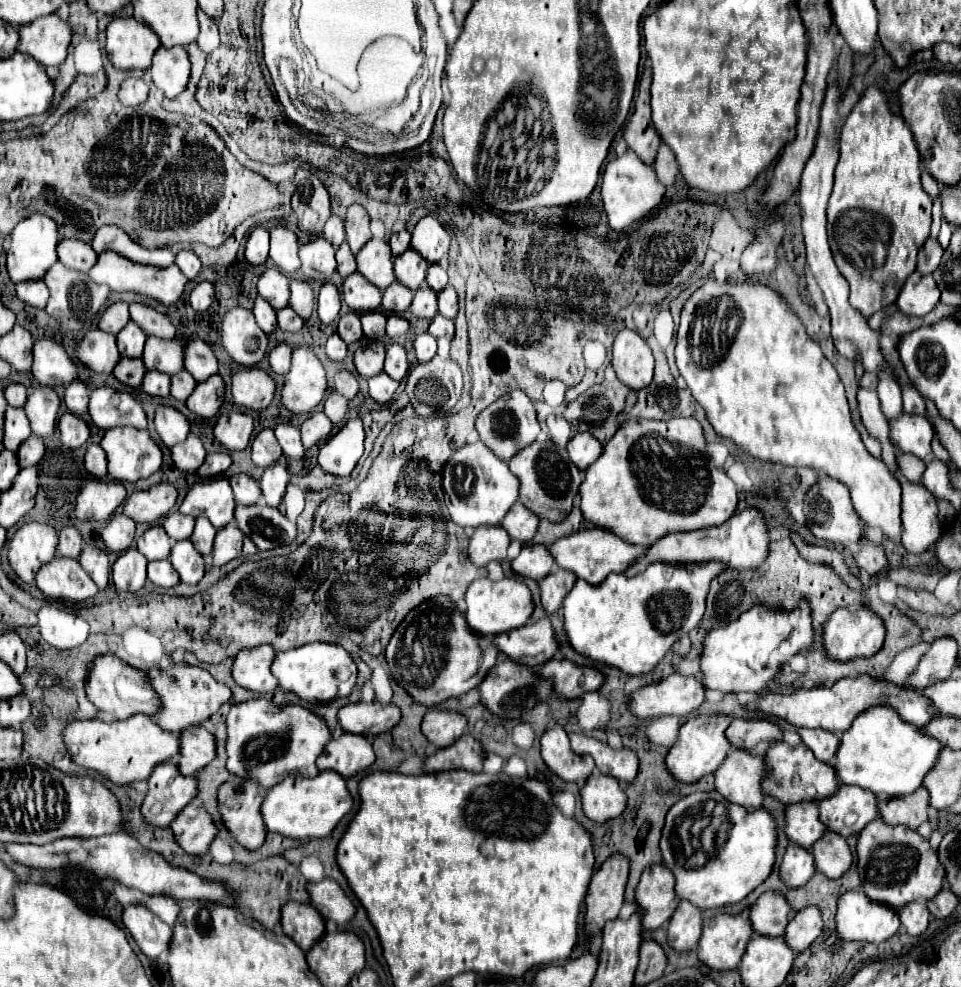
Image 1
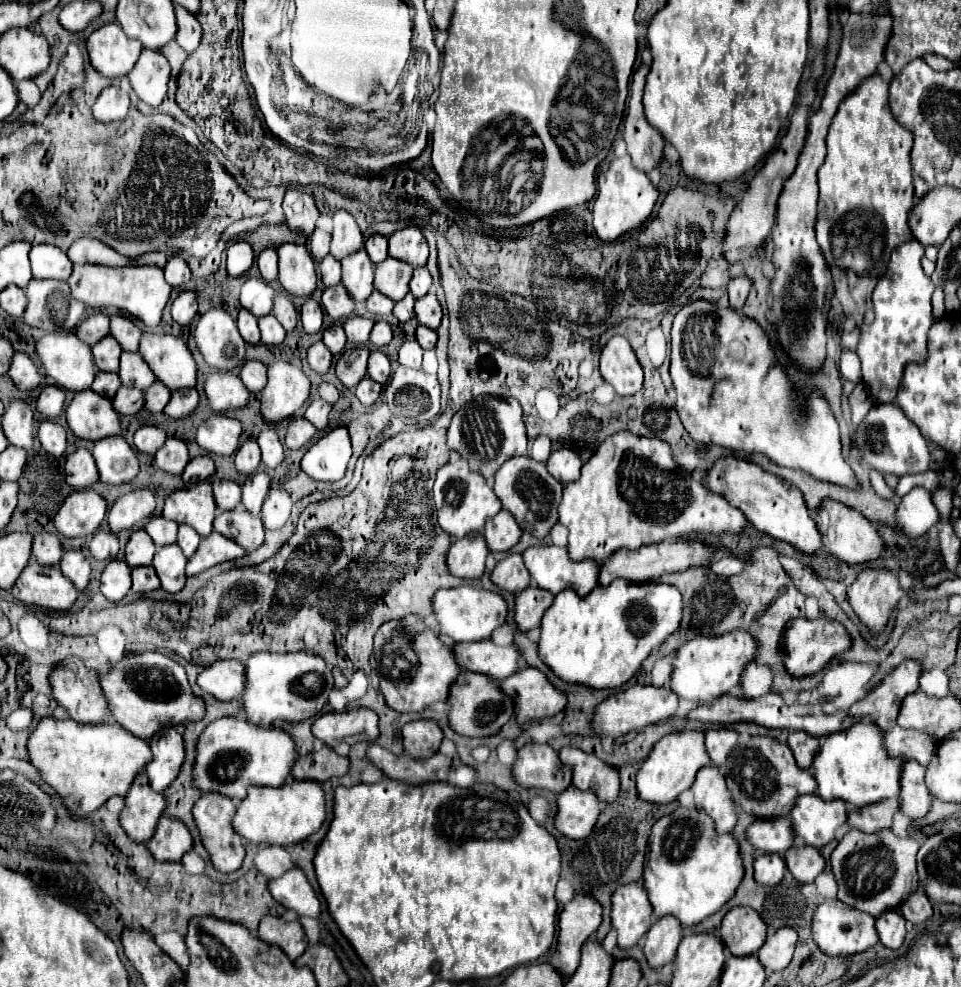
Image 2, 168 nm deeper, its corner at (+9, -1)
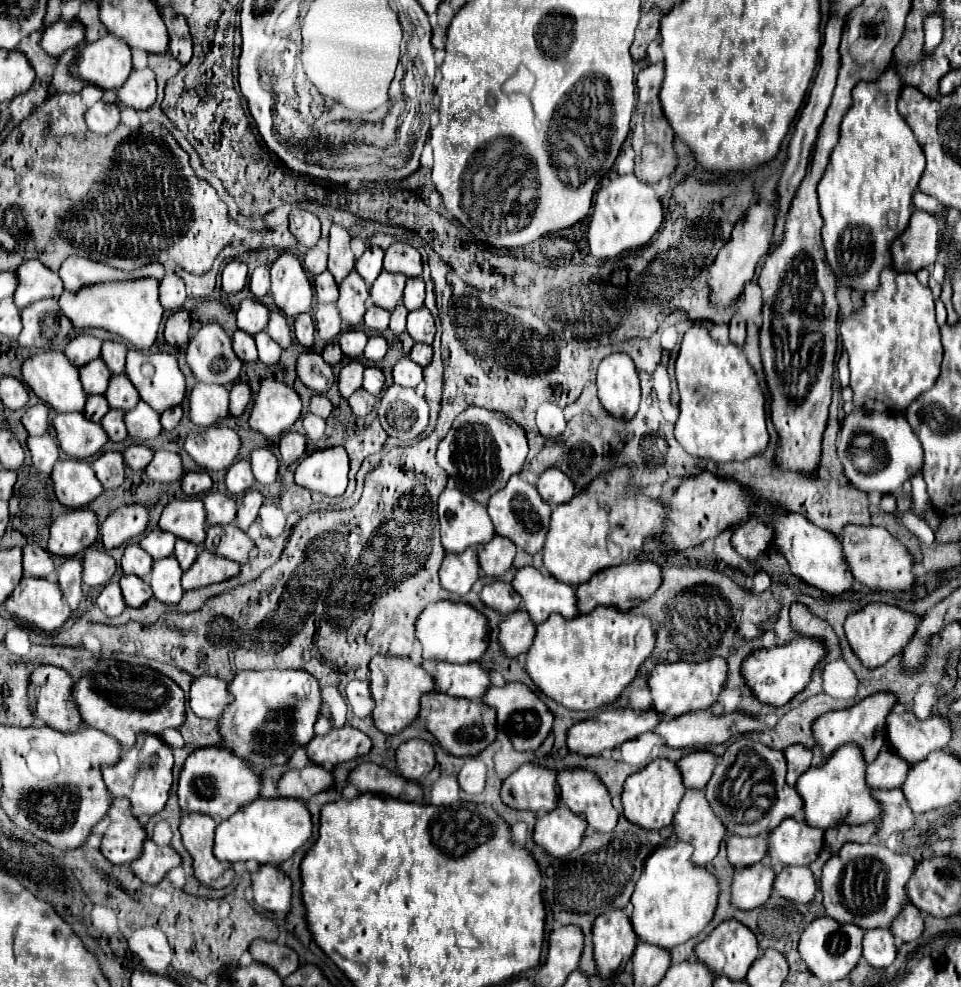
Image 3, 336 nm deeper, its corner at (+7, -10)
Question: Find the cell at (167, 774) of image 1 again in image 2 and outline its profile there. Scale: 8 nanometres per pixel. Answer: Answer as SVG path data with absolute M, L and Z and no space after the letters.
M141 772L135 776L125 800L127 802L121 812L121 826L137 842L151 840L157 828L157 820L167 806L165 796L161 792L155 792L149 786L147 774Z

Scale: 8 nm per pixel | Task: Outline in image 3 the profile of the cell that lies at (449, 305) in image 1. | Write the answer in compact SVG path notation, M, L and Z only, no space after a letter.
M421 307L419 311L411 311L407 315L407 333L413 341L431 345L435 337L435 321L427 307Z

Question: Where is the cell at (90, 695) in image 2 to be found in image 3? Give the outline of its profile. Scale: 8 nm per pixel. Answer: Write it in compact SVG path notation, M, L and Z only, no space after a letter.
M39 665L29 675L29 709L35 719L51 725L63 733L77 731L83 721L75 711L75 699L71 699L73 677L53 665Z

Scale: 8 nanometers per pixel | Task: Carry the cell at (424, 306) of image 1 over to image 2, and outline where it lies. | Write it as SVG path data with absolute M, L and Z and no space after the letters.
M411 292L401 302L395 304L393 314L399 318L399 322L407 322L407 320L411 320L415 316L415 298L413 298Z

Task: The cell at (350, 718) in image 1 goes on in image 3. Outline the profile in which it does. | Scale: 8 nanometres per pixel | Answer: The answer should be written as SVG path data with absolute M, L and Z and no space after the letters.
M353 727L331 729L323 737L313 737L307 743L307 757L315 765L337 765L365 757L371 751L371 739Z

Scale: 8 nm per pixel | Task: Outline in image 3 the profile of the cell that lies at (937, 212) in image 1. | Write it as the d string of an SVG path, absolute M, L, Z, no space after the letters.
M885 267L879 275L879 289L867 291L863 307L841 321L841 341L849 355L853 403L867 411L905 411L911 401L931 389L941 373L943 347L936 322L935 303L929 287L923 287L915 273L897 273Z

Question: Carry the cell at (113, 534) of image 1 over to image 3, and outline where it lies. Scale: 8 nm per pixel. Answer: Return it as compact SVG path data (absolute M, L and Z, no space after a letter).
M87 549L83 553L83 585L87 587L107 585L115 571L117 571L115 559L105 551Z

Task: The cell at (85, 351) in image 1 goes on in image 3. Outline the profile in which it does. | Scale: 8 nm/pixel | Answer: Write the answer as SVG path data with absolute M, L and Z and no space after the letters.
M39 351L29 357L21 367L21 381L57 413L83 411L87 395L83 395L83 387L79 387L79 369L71 367L71 363L67 363L67 357L59 351Z

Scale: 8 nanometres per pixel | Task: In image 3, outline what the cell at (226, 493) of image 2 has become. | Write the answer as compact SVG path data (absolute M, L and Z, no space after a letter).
M223 493L203 495L203 505L207 513L207 525L227 525L235 519L235 499Z

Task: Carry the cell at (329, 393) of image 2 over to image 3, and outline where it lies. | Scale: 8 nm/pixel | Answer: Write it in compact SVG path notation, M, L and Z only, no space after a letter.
M313 395L309 407L311 407L311 413L313 413L313 415L319 415L319 417L323 417L323 419L327 419L329 413L331 413L331 409L333 409L331 401L329 401L325 395Z

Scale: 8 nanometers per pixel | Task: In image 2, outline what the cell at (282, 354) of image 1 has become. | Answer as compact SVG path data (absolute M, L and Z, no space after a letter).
M249 360L243 364L239 378L245 380L245 386L249 386L251 392L261 392L267 382L267 366L259 360Z

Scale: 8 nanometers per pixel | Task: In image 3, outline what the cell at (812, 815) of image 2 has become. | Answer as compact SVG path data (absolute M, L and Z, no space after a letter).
M785 819L767 839L767 859L771 865L809 865L823 849L823 831L805 827L803 821Z

